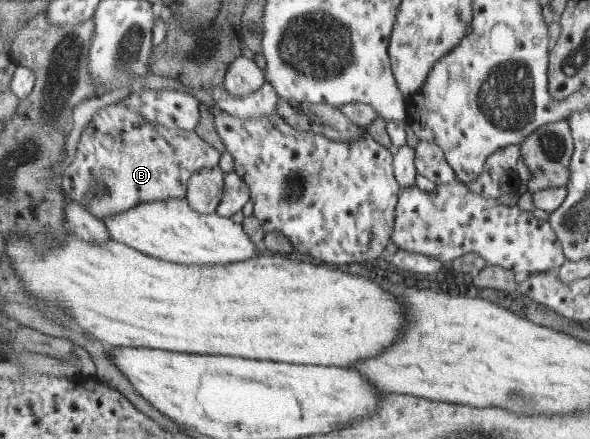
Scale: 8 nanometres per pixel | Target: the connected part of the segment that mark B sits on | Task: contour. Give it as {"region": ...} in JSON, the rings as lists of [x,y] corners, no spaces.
{"region":[[[111,103],[100,110],[89,122],[87,128],[82,132],[80,139],[77,144],[77,151],[74,156],[74,161],[66,168],[62,175],[62,187],[64,193],[69,196],[75,202],[81,202],[85,204],[89,210],[95,214],[99,219],[103,221],[103,218],[107,216],[115,216],[115,214],[123,214],[127,210],[131,210],[133,206],[139,206],[139,204],[145,204],[145,202],[159,202],[169,201],[170,199],[185,199],[188,194],[188,183],[190,178],[199,170],[204,168],[215,167],[219,164],[219,152],[197,136],[197,134],[191,130],[180,130],[179,128],[169,129],[161,124],[154,124],[149,120],[146,120],[140,112],[130,108],[127,103]]]}

